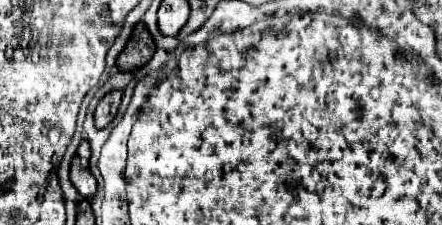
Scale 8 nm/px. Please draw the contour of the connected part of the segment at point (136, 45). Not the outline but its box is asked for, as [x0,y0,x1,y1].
[116,23,156,71]

